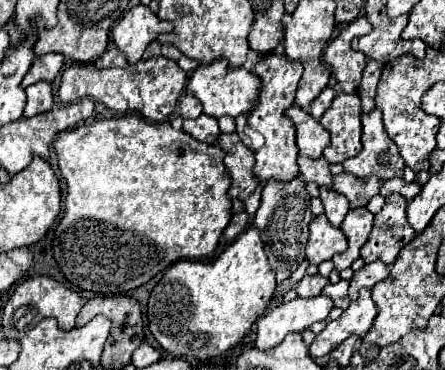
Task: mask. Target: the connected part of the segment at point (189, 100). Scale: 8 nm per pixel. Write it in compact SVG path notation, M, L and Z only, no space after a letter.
M185 93L183 97L181 97L181 101L179 101L179 111L181 111L181 115L185 117L185 119L197 119L203 111L201 111L201 107L199 107L199 101L191 95L191 93Z

